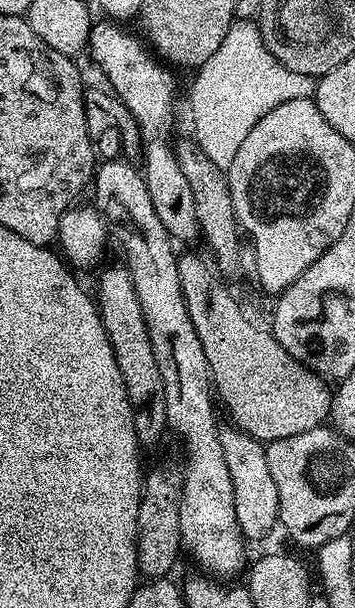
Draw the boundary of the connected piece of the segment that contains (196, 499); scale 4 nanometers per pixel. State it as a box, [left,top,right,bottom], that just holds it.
[92,159,247,580]

